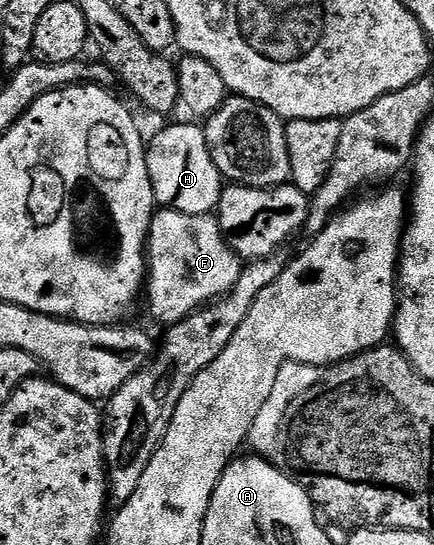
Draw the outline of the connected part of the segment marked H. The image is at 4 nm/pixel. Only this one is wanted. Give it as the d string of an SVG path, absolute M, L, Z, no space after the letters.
M168 126L157 132L146 146L148 175L161 207L183 214L211 215L219 207L222 179L210 156L203 129L196 126Z

